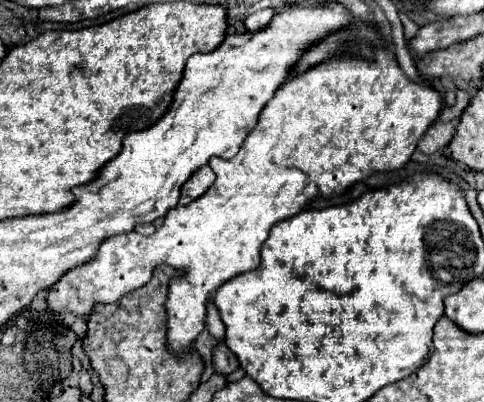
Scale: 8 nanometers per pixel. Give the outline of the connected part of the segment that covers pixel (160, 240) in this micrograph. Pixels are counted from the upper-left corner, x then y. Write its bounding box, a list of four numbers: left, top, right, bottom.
[48,50,442,354]

